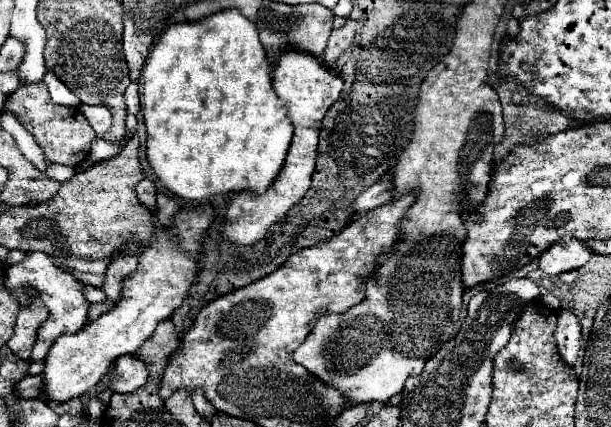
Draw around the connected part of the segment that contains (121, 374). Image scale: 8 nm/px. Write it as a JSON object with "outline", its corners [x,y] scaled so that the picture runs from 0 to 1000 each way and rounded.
{"outline":[[[200,831],[183,855],[183,892],[177,892],[177,911],[187,920],[216,920],[242,890],[242,864],[234,845]]]}

